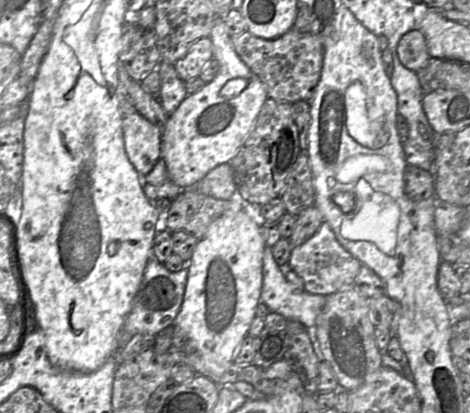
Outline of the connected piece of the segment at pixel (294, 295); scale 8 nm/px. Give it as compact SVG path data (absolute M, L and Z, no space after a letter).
M265 246L263 256L263 283L260 295L271 312L287 320L298 321L313 330L326 303L326 296L297 290L285 277L272 253L271 246Z

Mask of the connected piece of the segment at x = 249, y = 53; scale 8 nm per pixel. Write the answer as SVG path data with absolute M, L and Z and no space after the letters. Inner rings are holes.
M291 28L285 34L274 38L264 39L254 36L248 30L231 36L232 45L240 59L259 77L265 86L269 97L293 103L298 100L310 102L316 92L323 67L323 40L309 32L301 32Z

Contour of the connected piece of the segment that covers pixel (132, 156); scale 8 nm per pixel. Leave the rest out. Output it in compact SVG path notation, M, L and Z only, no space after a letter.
M135 110L123 115L122 132L125 151L129 161L140 175L146 175L161 157L162 130Z

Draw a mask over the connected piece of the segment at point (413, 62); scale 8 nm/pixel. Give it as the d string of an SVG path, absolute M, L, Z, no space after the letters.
M419 27L403 35L398 43L398 57L408 69L418 72L431 57L423 32Z

